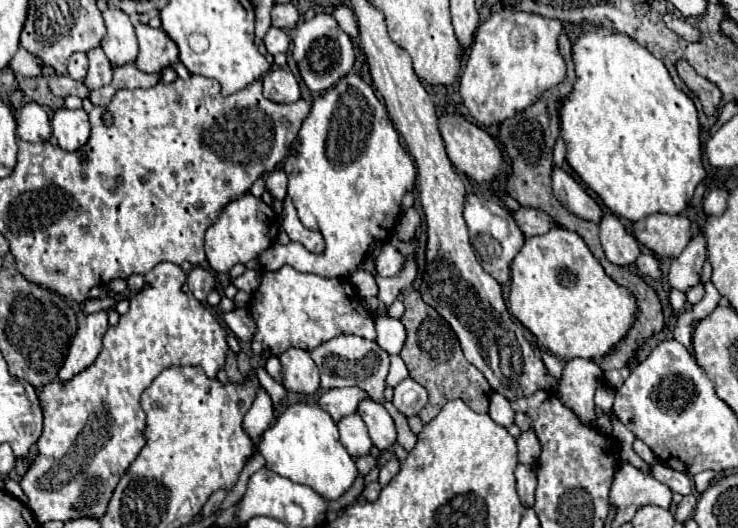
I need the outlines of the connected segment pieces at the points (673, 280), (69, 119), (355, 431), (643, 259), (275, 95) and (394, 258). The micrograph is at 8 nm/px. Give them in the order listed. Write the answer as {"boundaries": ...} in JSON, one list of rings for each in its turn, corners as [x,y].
{"boundaries":[[[[698,232],[690,240],[686,250],[678,258],[672,260],[670,274],[668,274],[672,288],[680,292],[688,292],[690,288],[702,284],[700,272],[702,272],[704,260],[706,260],[706,238]]],[[[68,108],[56,110],[52,116],[52,134],[56,136],[60,148],[68,152],[80,150],[88,142],[88,136],[90,136],[88,114],[82,108],[80,110],[68,110]]],[[[358,414],[344,416],[340,422],[336,422],[336,426],[340,430],[340,442],[350,452],[352,458],[370,452],[372,440],[368,436],[368,428],[366,428],[364,420]]],[[[640,254],[638,260],[636,260],[636,266],[638,266],[638,270],[640,270],[642,274],[652,276],[652,278],[656,278],[656,280],[660,280],[660,276],[662,276],[662,272],[660,272],[660,262],[658,262],[652,254]]],[[[274,68],[264,78],[264,96],[278,104],[292,104],[300,98],[300,86],[290,70]]],[[[390,244],[382,246],[382,254],[376,258],[376,272],[380,276],[394,276],[402,268],[402,256]]]]}

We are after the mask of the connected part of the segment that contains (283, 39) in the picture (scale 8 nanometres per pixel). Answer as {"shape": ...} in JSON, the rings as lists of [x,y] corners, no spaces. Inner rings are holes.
{"shape":[[[268,28],[266,36],[264,36],[264,46],[272,56],[278,52],[286,52],[288,50],[288,34],[280,28]]]}

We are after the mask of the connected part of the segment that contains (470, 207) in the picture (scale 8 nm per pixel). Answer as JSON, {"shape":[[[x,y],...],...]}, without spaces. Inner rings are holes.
{"shape":[[[466,196],[464,218],[470,228],[470,242],[482,260],[482,268],[500,284],[506,284],[510,280],[510,264],[524,244],[524,234],[516,220],[512,220],[512,214],[504,206],[482,196]]]}

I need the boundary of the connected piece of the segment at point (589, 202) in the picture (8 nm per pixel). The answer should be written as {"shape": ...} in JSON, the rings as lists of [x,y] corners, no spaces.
{"shape":[[[552,168],[552,188],[554,188],[554,196],[560,204],[564,204],[572,214],[584,218],[584,220],[592,220],[592,222],[600,222],[602,218],[602,208],[594,202],[594,198],[562,168]]]}

